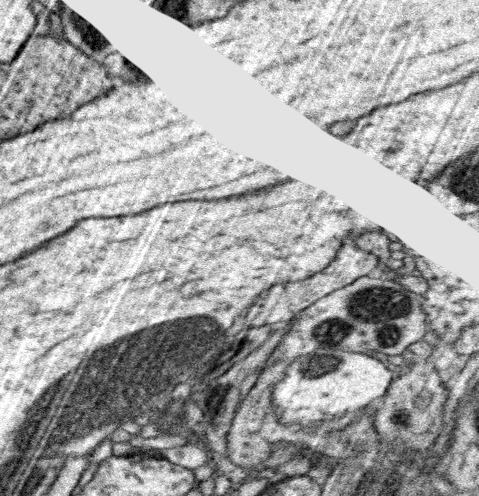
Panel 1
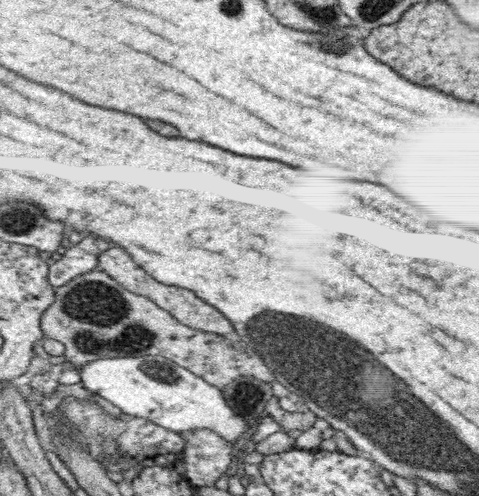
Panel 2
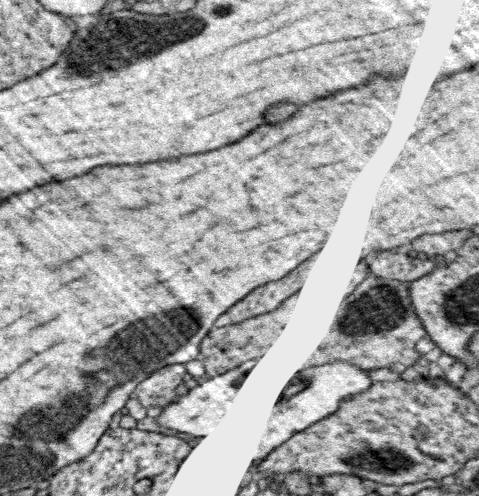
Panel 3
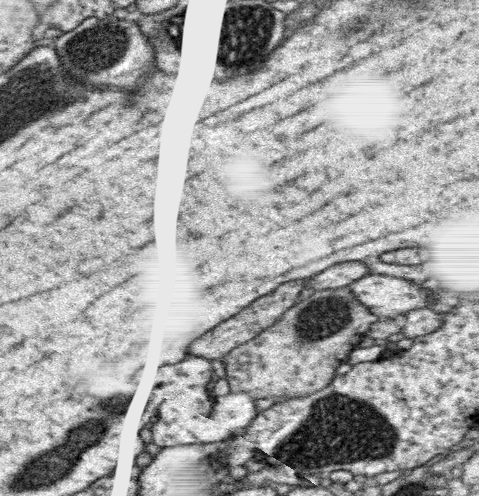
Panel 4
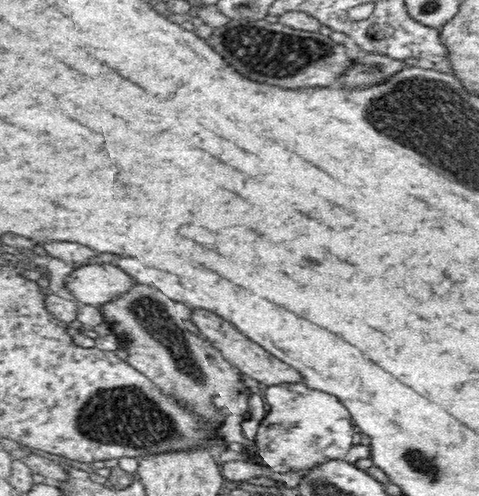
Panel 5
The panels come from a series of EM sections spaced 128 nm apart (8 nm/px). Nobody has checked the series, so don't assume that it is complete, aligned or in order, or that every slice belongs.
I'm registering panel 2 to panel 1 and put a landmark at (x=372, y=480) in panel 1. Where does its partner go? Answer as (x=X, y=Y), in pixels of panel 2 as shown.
(x=91, y=473)

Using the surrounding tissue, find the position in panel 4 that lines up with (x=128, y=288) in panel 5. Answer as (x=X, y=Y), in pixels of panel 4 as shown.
(x=337, y=300)

